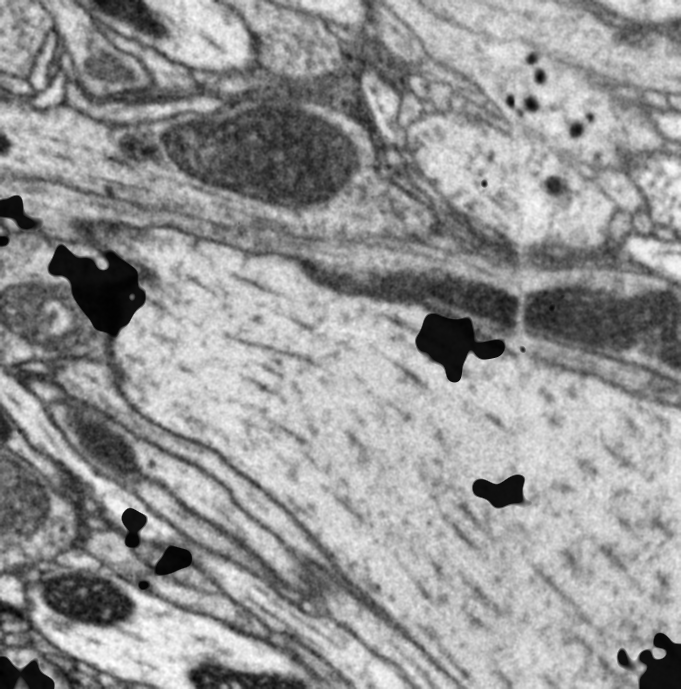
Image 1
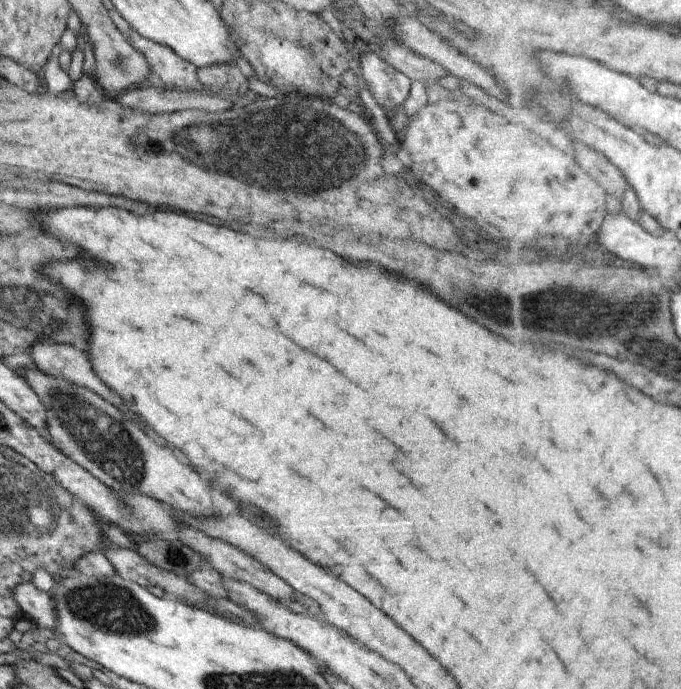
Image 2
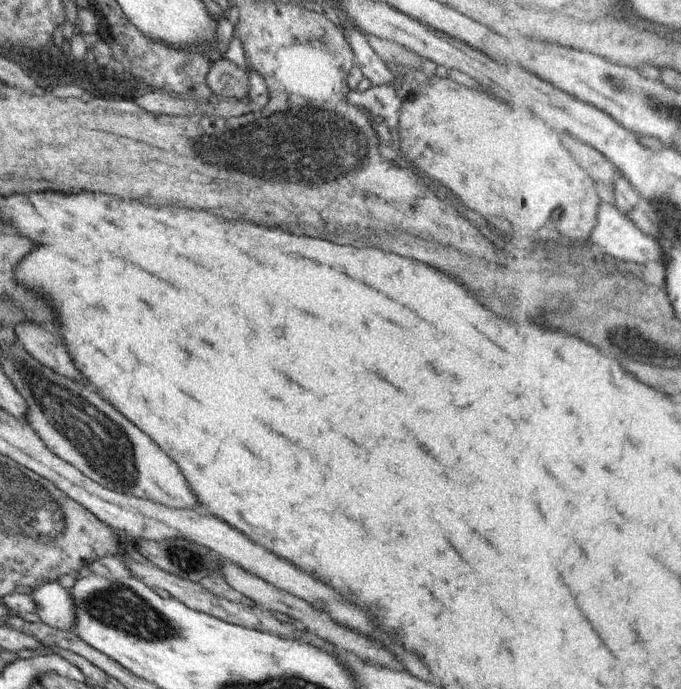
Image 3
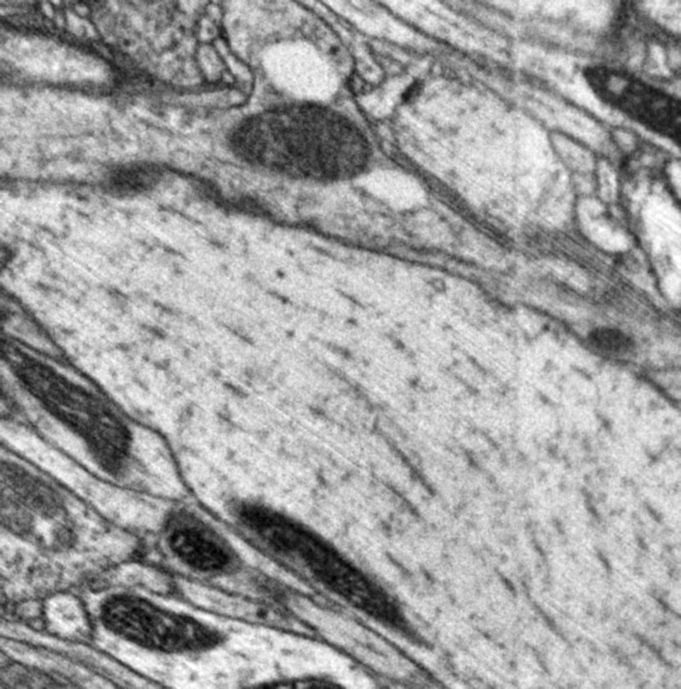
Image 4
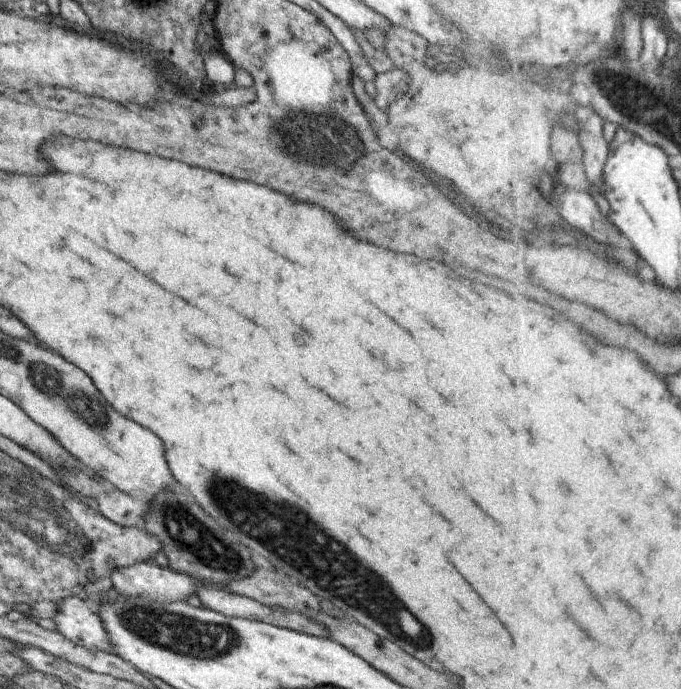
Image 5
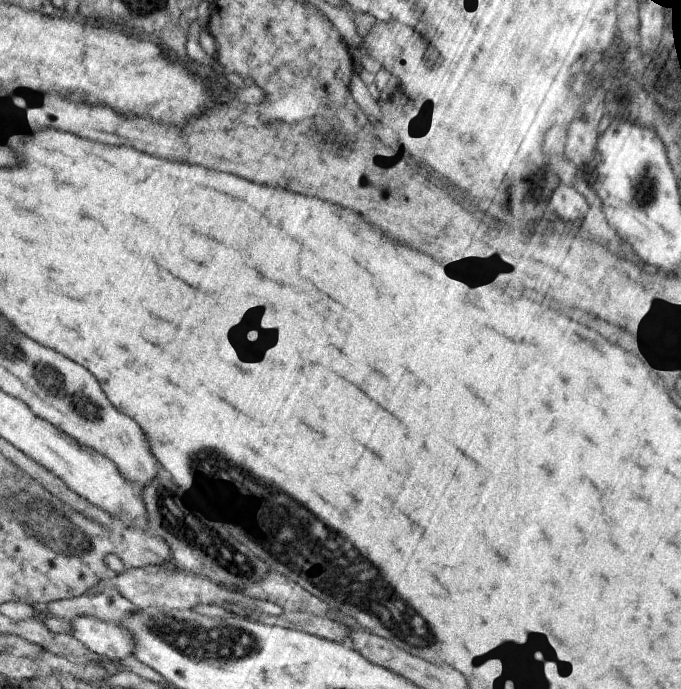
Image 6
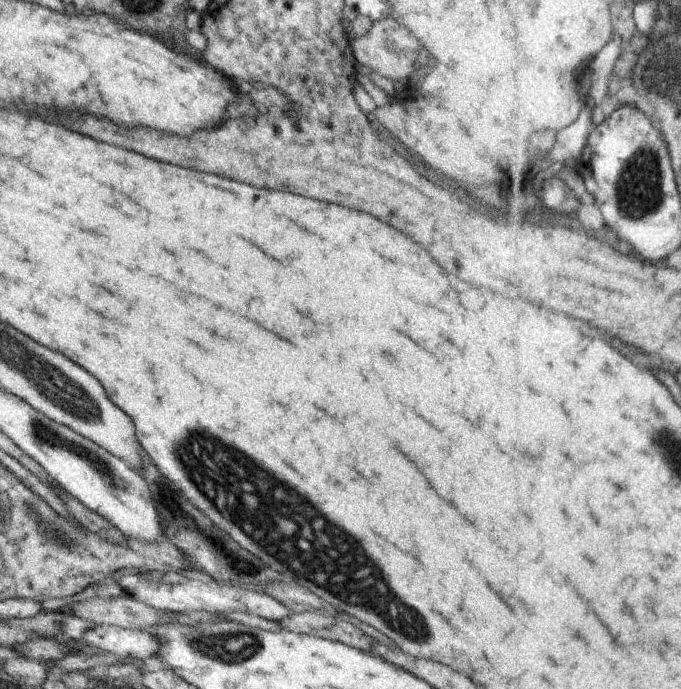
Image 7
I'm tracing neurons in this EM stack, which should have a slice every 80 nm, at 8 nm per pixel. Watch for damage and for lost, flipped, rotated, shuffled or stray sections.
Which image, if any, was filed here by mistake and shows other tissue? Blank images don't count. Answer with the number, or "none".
none

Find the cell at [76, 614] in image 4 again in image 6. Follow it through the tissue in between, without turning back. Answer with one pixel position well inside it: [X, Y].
[109, 641]

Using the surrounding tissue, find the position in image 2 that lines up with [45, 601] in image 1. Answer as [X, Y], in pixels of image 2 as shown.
[53, 602]

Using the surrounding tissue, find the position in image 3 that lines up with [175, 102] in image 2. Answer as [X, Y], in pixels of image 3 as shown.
[183, 110]

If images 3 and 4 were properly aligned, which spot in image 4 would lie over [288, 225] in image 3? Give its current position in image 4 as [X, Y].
[292, 229]

